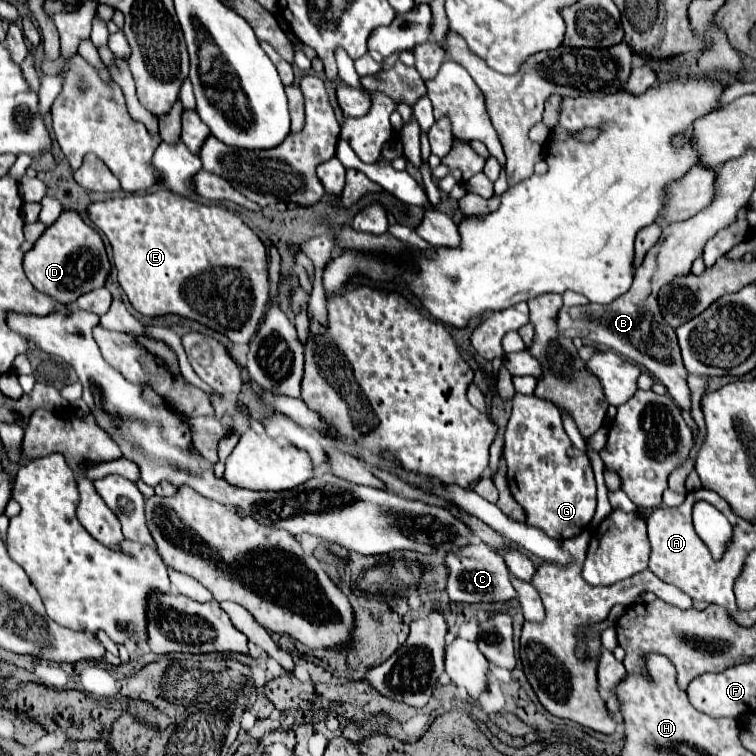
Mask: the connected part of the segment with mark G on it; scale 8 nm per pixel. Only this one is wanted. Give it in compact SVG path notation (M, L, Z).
M515 394L505 432L505 458L507 482L513 498L527 512L527 524L545 530L557 540L573 538L589 526L597 506L593 468L589 458L571 444L563 428L561 412L553 402Z

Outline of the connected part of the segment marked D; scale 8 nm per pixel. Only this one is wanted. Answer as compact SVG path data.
M63 212L59 220L49 226L35 246L25 254L23 270L39 292L51 296L59 304L73 304L81 294L105 284L111 264L99 234L87 226L77 212Z

